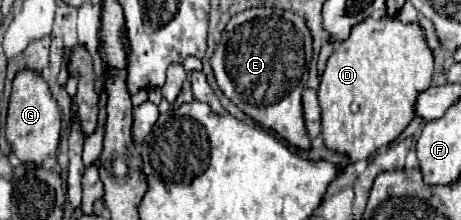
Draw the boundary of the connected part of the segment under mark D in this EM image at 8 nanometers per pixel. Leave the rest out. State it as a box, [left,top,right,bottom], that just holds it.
[318,16,434,162]

